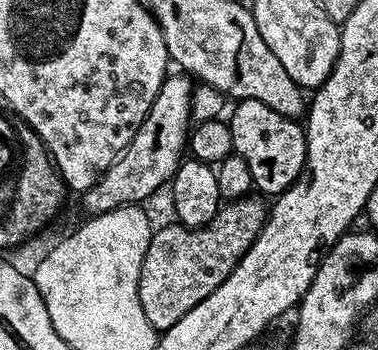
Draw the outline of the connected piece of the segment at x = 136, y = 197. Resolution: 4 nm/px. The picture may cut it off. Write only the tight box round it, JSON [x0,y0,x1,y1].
[84,72,195,216]

